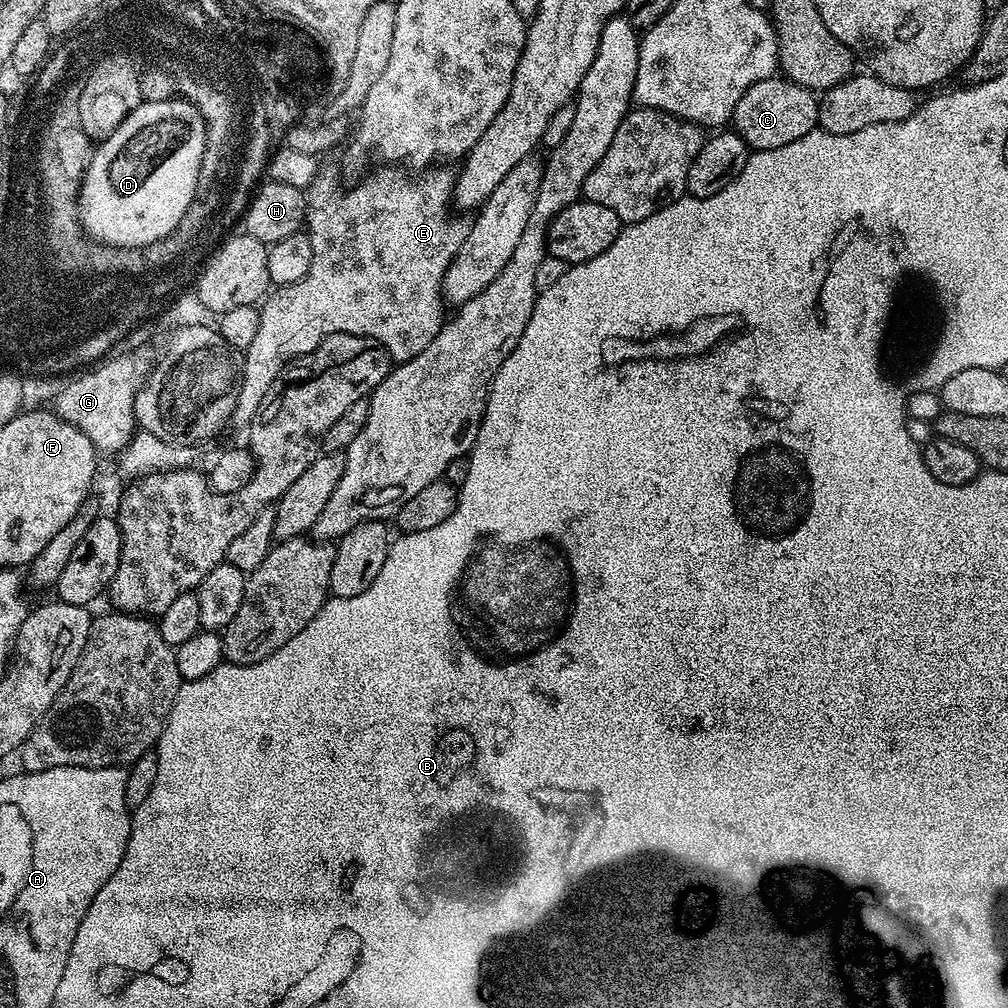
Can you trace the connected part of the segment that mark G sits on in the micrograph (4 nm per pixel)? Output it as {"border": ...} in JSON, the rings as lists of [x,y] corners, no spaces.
{"border":[[[124,352],[113,360],[105,359],[91,370],[81,371],[61,387],[54,401],[54,411],[66,423],[82,430],[96,448],[97,453],[115,452],[120,454],[131,441],[138,425],[134,414],[134,398],[148,379],[150,360],[140,352]]]}

